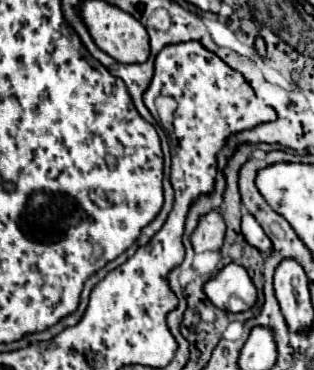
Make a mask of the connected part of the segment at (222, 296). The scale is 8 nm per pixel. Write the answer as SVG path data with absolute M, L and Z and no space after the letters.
M230 263L204 285L208 299L222 311L242 313L256 305L258 293L244 267Z

